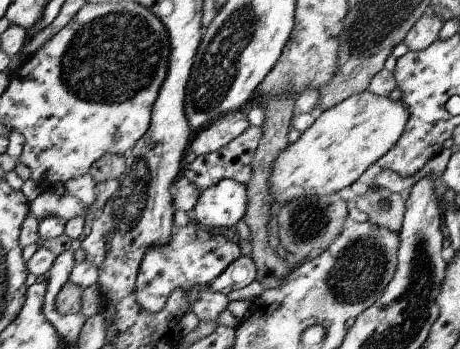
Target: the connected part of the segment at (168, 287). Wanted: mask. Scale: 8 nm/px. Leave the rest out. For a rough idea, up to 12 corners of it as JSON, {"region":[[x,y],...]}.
{"region":[[194,220],[151,246],[135,282],[157,314],[173,290],[208,285],[242,256]]}

